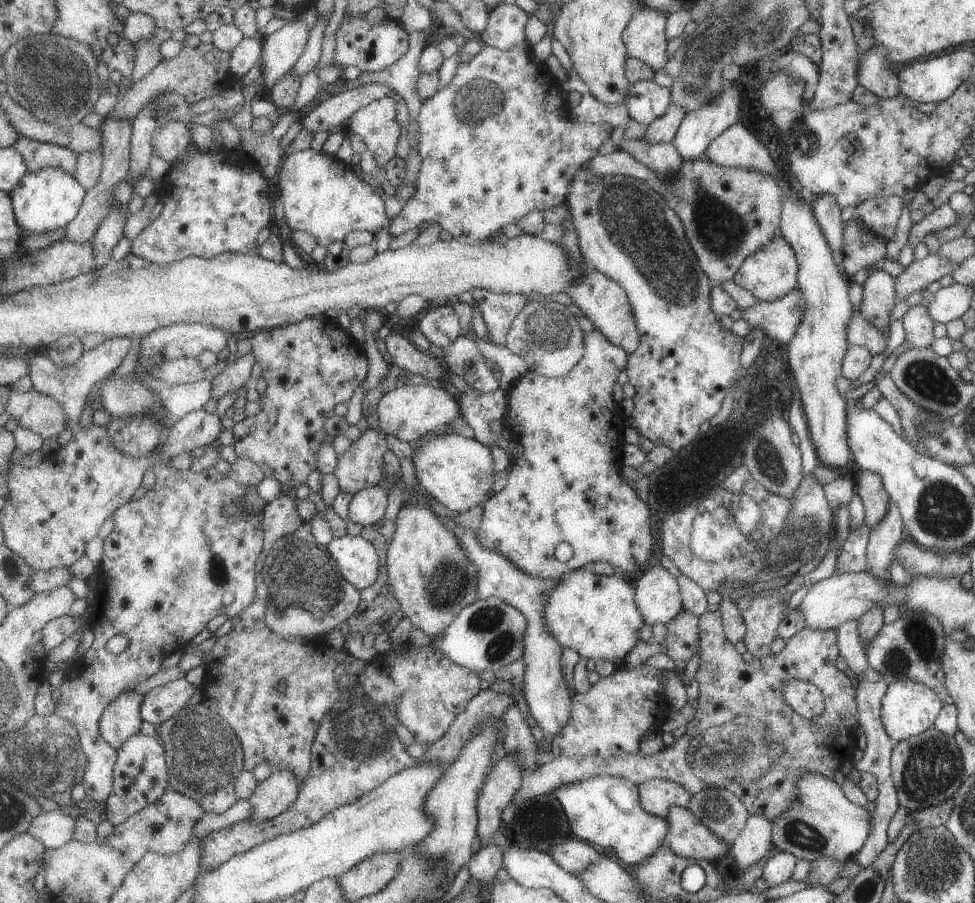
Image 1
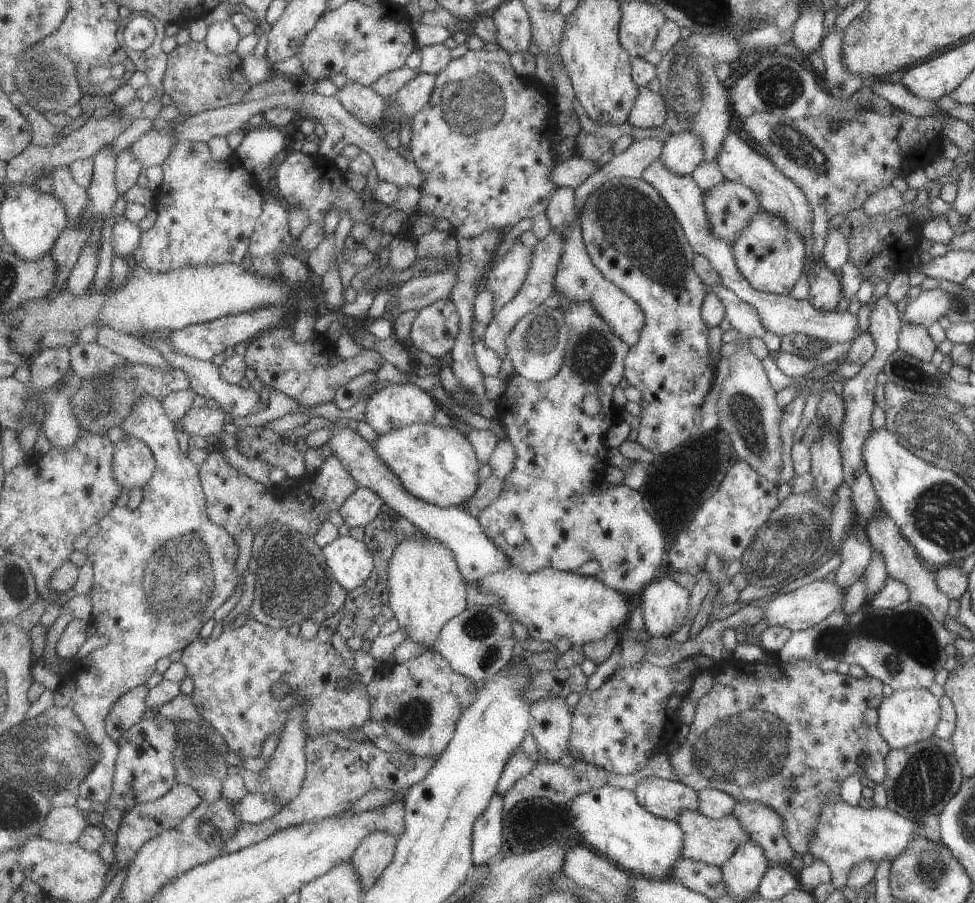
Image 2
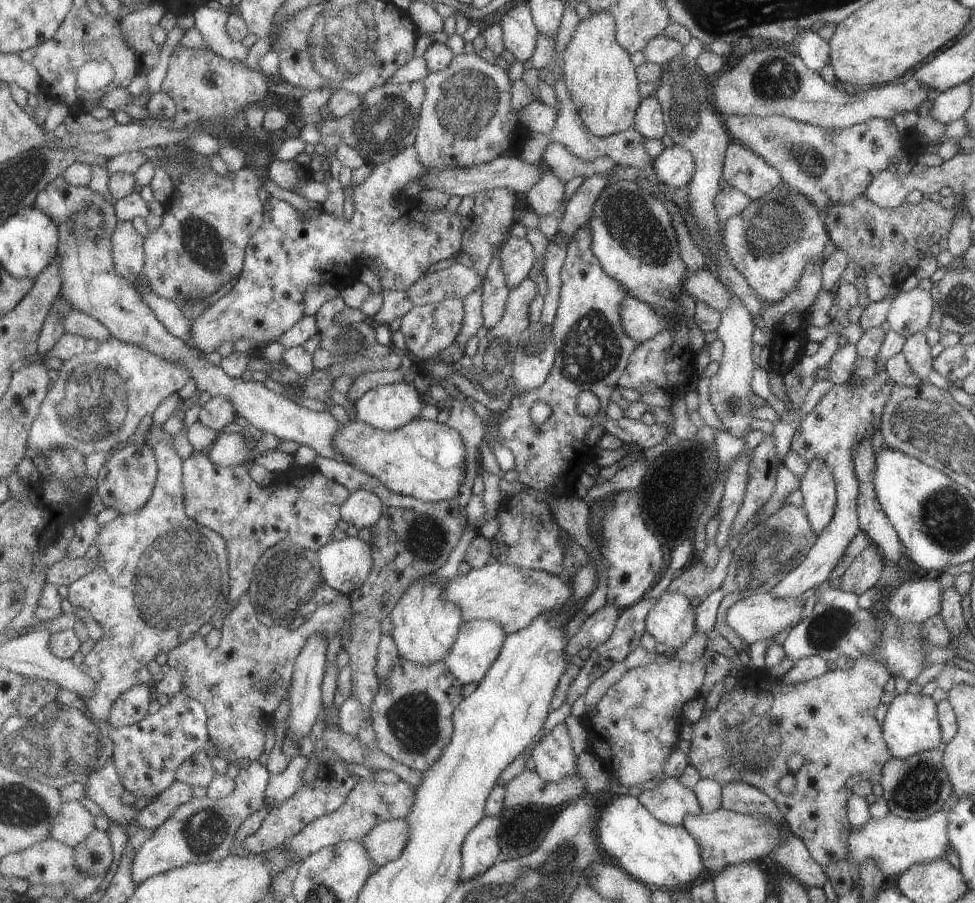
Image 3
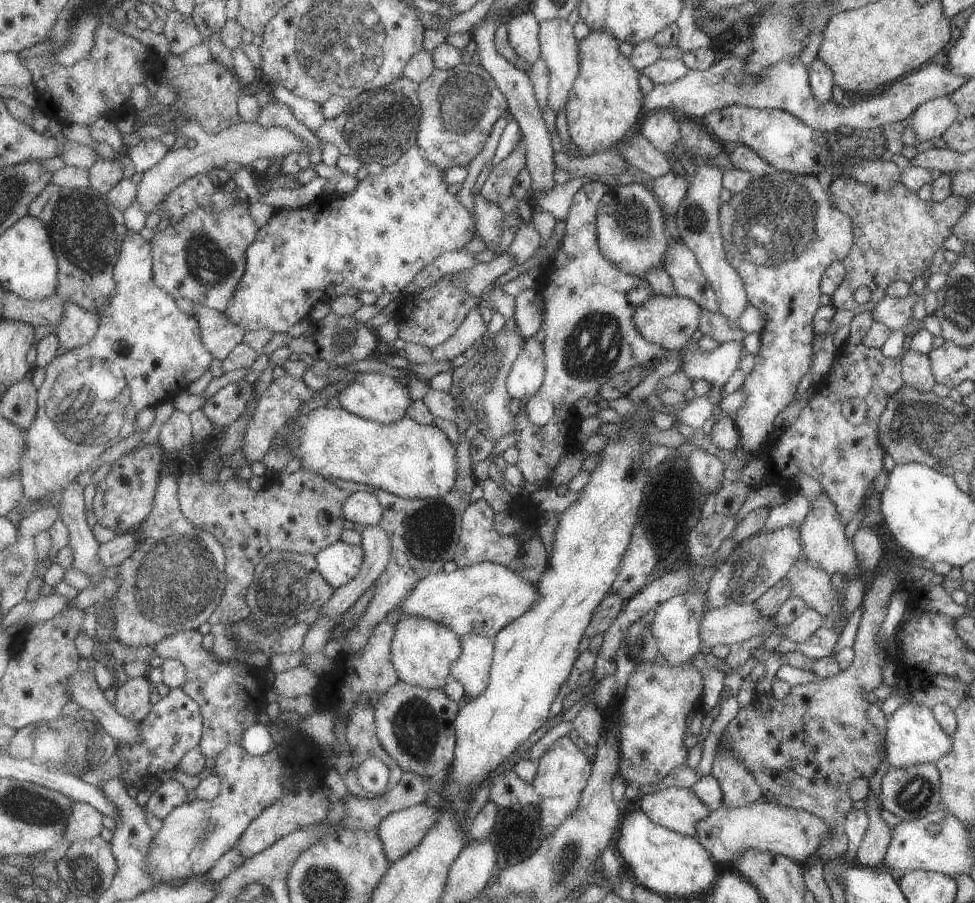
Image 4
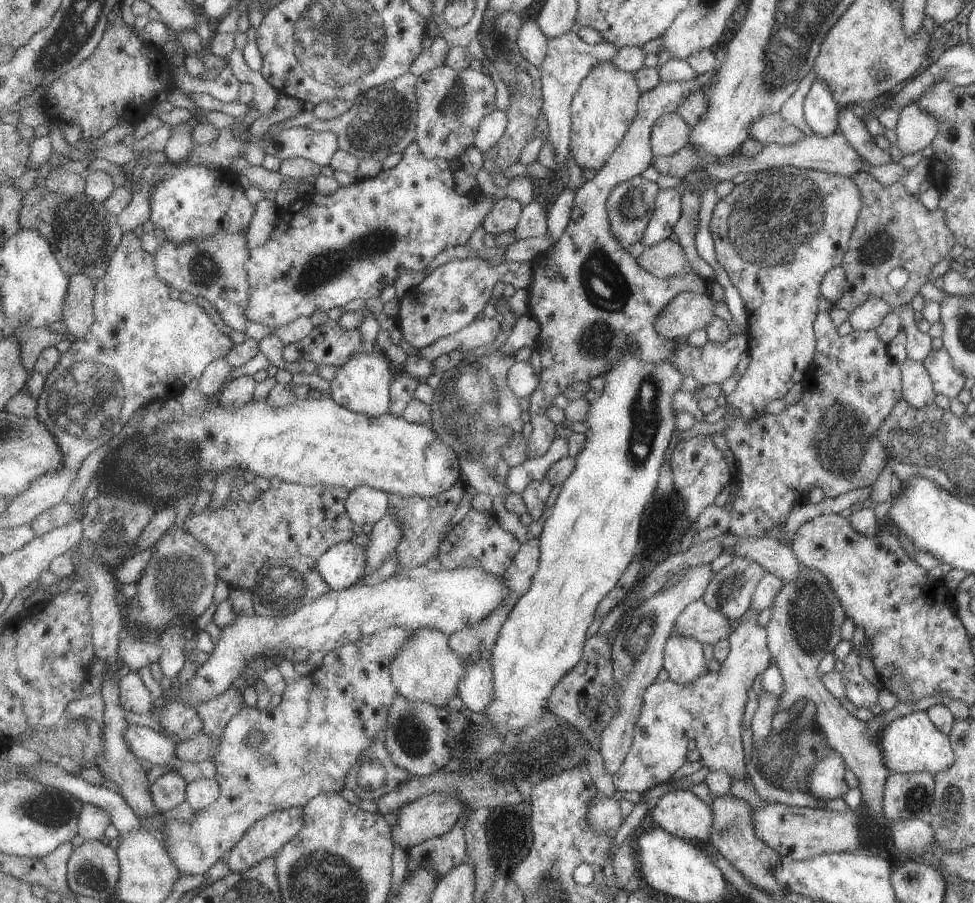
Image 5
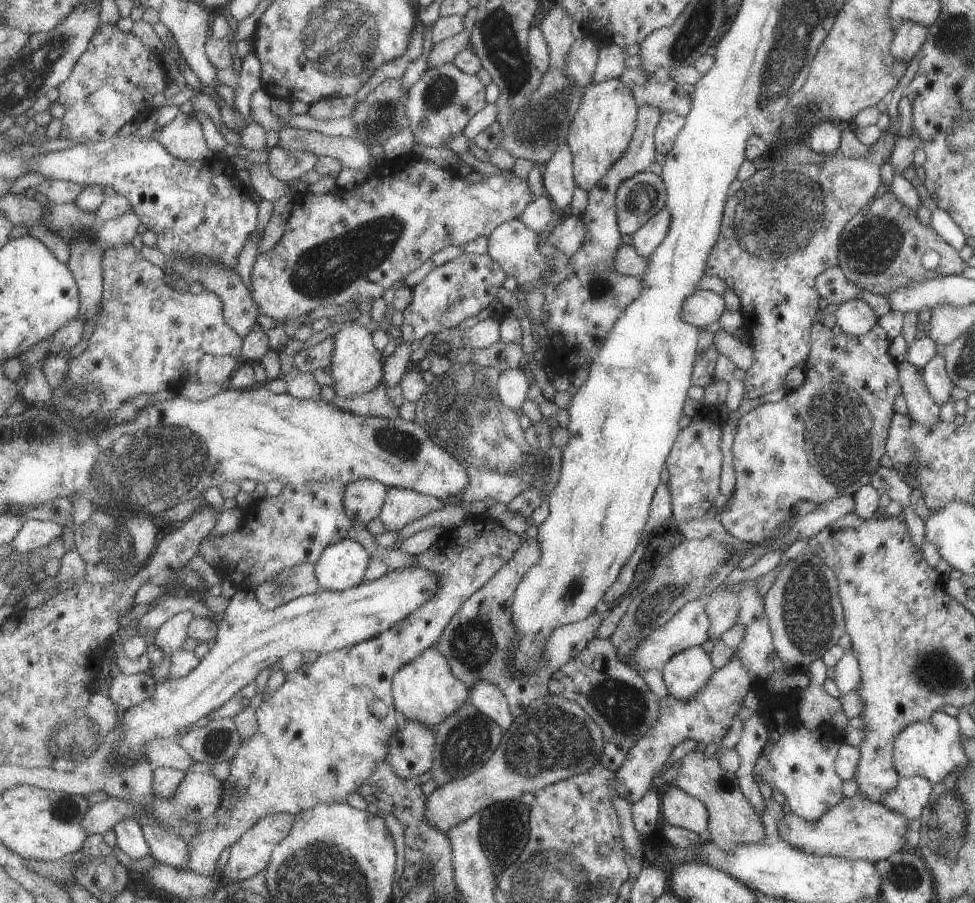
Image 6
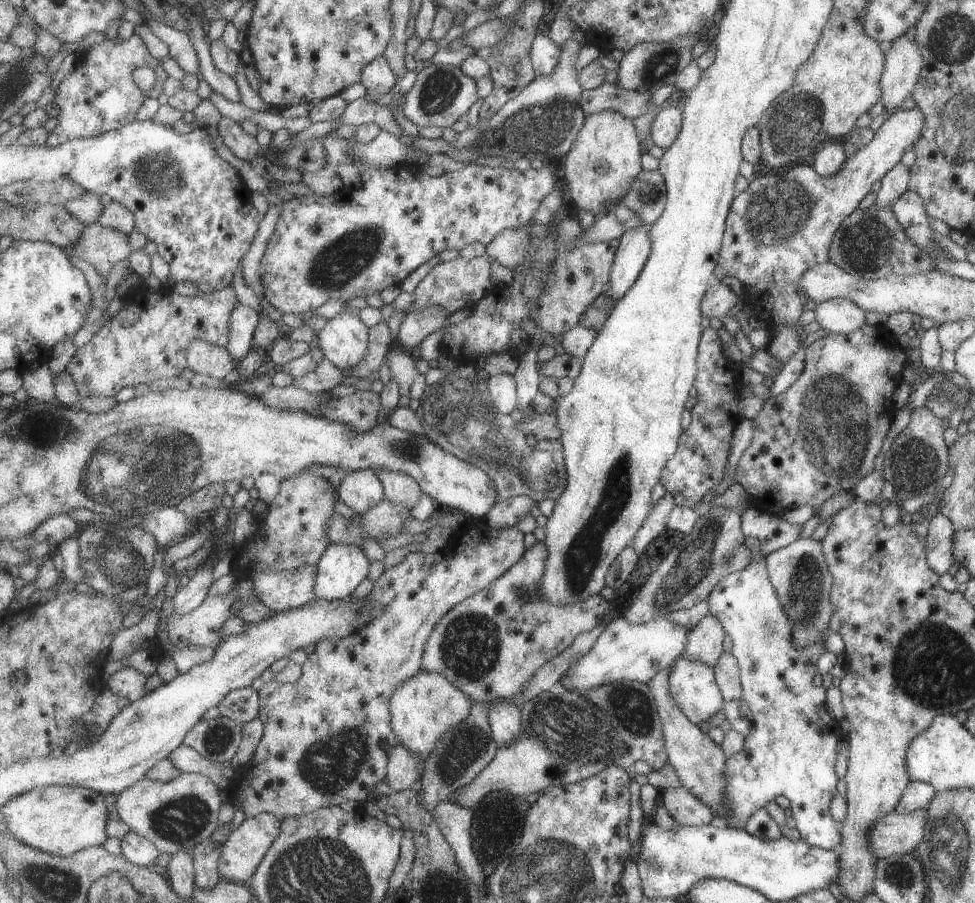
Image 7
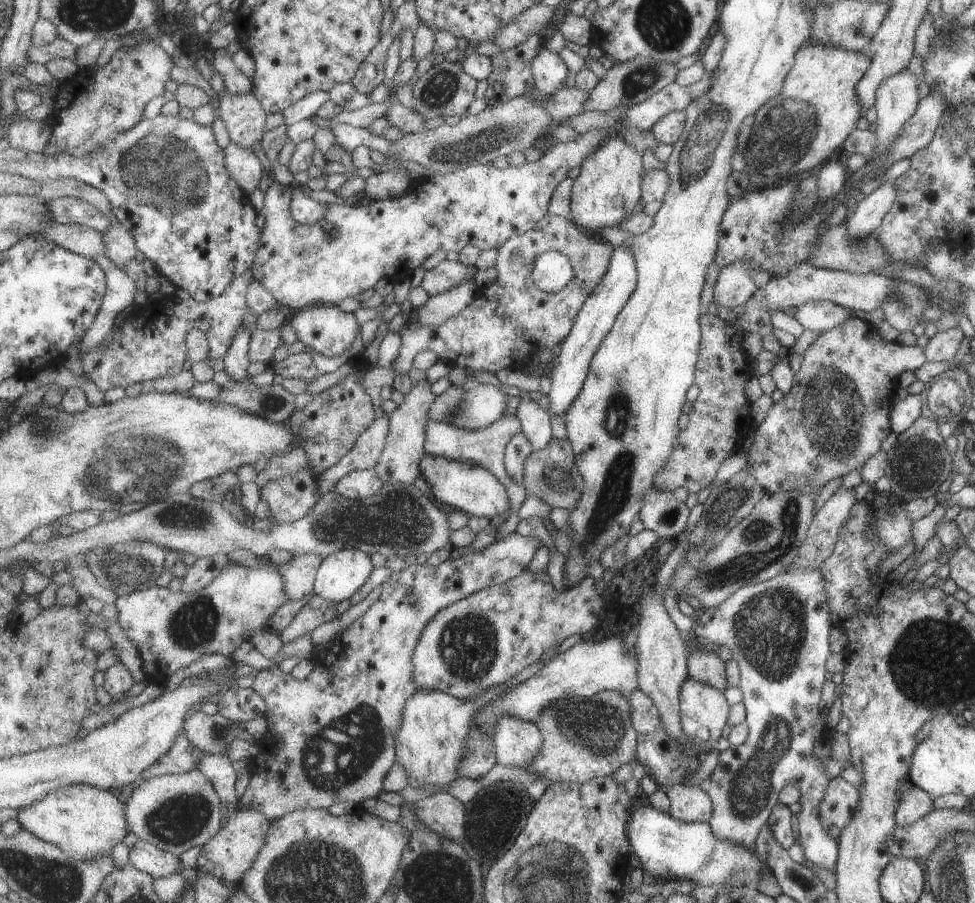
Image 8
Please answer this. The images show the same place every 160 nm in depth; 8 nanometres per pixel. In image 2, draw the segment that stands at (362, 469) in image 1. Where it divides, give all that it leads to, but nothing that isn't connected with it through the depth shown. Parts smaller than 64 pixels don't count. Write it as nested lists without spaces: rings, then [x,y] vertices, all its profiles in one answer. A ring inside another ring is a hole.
[[[221,451],[211,452],[200,472],[209,518],[235,538],[245,530],[256,532],[261,527],[271,526],[272,531],[288,527],[316,540],[321,526],[329,522],[330,513],[339,512],[341,506],[360,488],[344,462],[333,455],[323,461],[317,472],[307,472],[305,477],[295,479],[296,485],[288,489],[267,490],[261,482],[238,472]]]

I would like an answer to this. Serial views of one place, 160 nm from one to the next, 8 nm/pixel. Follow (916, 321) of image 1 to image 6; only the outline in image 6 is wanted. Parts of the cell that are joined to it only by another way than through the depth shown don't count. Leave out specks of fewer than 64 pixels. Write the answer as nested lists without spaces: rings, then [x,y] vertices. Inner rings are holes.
[[[906,360],[899,365],[902,396],[906,402],[907,414],[919,424],[928,425],[939,416],[939,407],[928,392],[916,366]]]

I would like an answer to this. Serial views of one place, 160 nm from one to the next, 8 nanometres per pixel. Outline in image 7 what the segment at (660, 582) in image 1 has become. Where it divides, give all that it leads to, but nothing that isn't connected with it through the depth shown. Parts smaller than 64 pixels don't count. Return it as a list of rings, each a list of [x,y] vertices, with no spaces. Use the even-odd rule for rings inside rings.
[[[679,656],[672,662],[670,670],[671,674],[668,676],[668,689],[676,705],[680,707],[692,723],[698,726],[709,717],[715,717],[717,712],[723,708],[725,700],[723,700],[720,687],[716,682],[715,671],[711,670],[709,665],[701,661],[692,661]]]

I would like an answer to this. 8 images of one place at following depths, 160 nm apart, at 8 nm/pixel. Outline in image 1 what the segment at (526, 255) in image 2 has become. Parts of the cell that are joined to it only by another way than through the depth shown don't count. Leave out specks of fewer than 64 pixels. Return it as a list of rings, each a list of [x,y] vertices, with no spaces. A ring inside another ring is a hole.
[[[473,288],[474,307],[484,318],[484,324],[493,344],[506,347],[513,322],[527,305],[528,296],[522,293],[493,292],[485,288]]]

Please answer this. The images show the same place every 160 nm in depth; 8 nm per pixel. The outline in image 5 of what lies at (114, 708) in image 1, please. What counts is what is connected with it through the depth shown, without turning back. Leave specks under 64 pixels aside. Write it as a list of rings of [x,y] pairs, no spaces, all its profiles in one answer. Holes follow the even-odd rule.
[[[130,671],[120,680],[122,693],[120,696],[121,704],[127,712],[137,714],[149,714],[152,712],[157,700],[149,692],[147,684],[143,682],[138,671]]]

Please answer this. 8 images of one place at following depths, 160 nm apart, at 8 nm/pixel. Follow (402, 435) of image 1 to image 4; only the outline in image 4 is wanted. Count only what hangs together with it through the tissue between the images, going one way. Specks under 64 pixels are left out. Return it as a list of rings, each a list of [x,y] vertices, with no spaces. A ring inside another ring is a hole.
[[[359,373],[355,380],[341,391],[338,400],[349,412],[384,425],[404,419],[413,402],[403,380],[379,373]]]

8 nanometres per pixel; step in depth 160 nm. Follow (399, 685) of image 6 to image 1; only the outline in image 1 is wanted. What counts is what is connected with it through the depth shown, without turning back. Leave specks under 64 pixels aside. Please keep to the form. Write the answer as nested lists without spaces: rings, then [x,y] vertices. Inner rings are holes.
[[[403,504],[396,520],[397,532],[388,553],[388,572],[390,582],[395,588],[395,596],[401,602],[401,608],[405,611],[413,627],[421,629],[427,636],[437,637],[443,633],[447,626],[452,625],[453,620],[459,616],[461,610],[473,605],[477,598],[477,582],[475,566],[471,565],[461,542],[457,542],[457,536],[445,528],[445,524],[429,510],[425,504]]]

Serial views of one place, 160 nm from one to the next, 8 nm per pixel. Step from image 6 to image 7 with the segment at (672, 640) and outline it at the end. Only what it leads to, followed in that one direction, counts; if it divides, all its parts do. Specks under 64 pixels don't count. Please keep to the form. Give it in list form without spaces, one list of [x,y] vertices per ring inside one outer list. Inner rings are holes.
[[[623,617],[604,623],[604,629],[595,640],[589,652],[572,664],[562,677],[562,687],[568,691],[586,691],[595,689],[603,683],[630,680],[646,683],[684,652],[688,632],[693,627],[681,626],[672,620],[661,617],[640,625],[633,625]]]

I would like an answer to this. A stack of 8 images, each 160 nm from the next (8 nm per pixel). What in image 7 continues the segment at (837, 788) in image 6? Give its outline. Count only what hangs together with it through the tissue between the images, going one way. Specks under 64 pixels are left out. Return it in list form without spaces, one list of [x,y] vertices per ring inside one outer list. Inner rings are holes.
[[[761,557],[754,558],[745,568],[733,571],[715,583],[710,590],[708,600],[709,614],[719,619],[724,633],[732,642],[730,653],[737,659],[740,699],[748,704],[752,725],[750,733],[743,741],[739,752],[724,762],[724,809],[723,826],[742,828],[742,824],[766,802],[777,796],[785,796],[789,800],[789,809],[796,822],[800,839],[823,850],[837,849],[840,841],[841,823],[834,821],[829,812],[831,799],[835,796],[837,777],[833,772],[835,762],[835,742],[837,738],[825,738],[828,720],[822,713],[827,689],[812,686],[811,679],[818,672],[815,661],[824,652],[824,640],[821,636],[814,643],[795,649],[790,642],[792,623],[785,616],[775,589],[768,579],[766,564]]]

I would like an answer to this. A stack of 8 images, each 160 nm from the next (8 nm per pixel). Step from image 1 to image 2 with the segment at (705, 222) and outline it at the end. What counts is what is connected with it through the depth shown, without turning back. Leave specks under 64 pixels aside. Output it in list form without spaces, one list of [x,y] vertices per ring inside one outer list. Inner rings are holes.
[[[576,154],[573,158],[562,160],[553,168],[551,180],[558,187],[568,187],[574,190],[585,181],[585,178],[589,177],[589,174],[596,173],[598,168],[594,161],[584,160]],[[726,179],[709,188],[703,198],[713,234],[729,245],[761,210],[755,191]]]

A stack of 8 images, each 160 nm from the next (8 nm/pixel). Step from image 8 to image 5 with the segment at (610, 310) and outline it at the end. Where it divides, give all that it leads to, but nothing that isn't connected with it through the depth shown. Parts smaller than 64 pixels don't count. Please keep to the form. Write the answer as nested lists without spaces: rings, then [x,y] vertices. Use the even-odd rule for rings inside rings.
[[[668,187],[659,190],[655,198],[655,210],[651,213],[652,220],[644,230],[640,243],[644,247],[654,245],[667,237],[674,237],[671,227],[677,222],[679,213],[680,190]]]

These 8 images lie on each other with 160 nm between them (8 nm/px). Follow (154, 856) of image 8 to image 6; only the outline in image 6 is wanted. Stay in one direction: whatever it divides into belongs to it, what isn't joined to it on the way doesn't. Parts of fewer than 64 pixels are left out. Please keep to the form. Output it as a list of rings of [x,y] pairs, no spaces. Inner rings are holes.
[[[126,818],[119,822],[113,830],[117,836],[116,842],[118,848],[131,859],[137,860],[138,858],[147,856],[147,854],[152,854],[142,824],[137,818]]]

